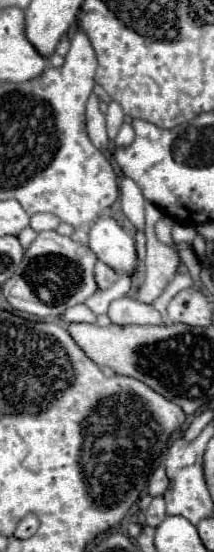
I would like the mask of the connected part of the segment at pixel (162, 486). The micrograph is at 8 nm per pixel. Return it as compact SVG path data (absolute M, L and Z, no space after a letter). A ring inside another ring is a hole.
M158 467L158 469L152 473L152 477L150 477L148 493L150 493L152 497L156 497L156 495L164 495L166 489L168 489L168 477L166 477L166 471L164 471L164 467Z

